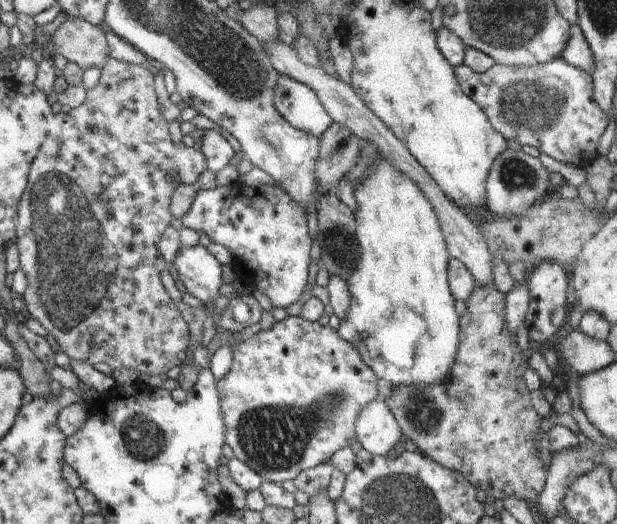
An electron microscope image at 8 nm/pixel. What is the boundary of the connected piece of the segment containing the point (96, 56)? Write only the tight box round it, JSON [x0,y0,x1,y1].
[51,19,111,70]

